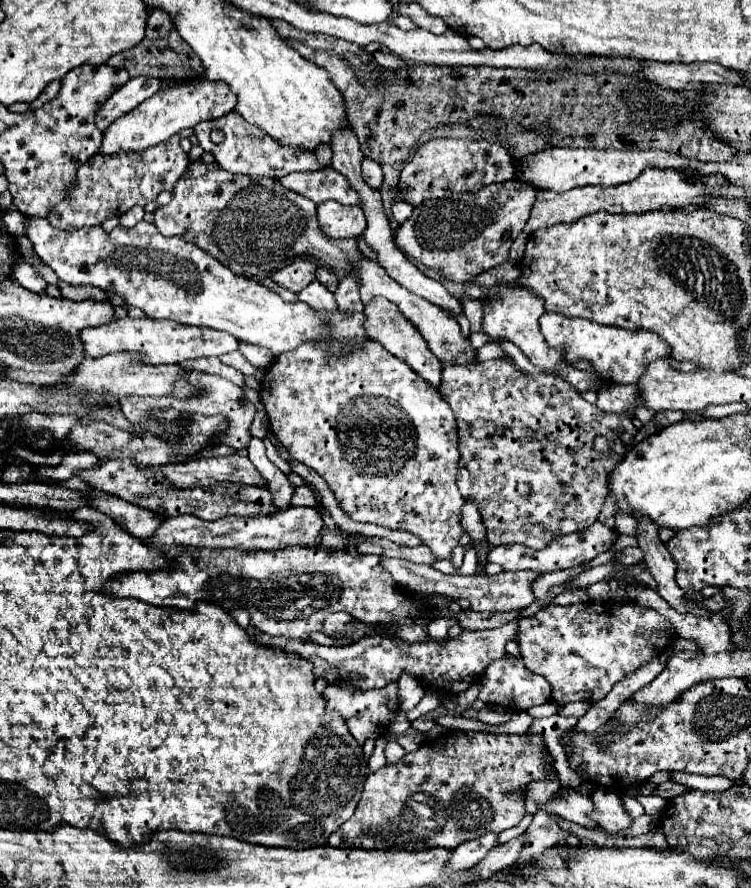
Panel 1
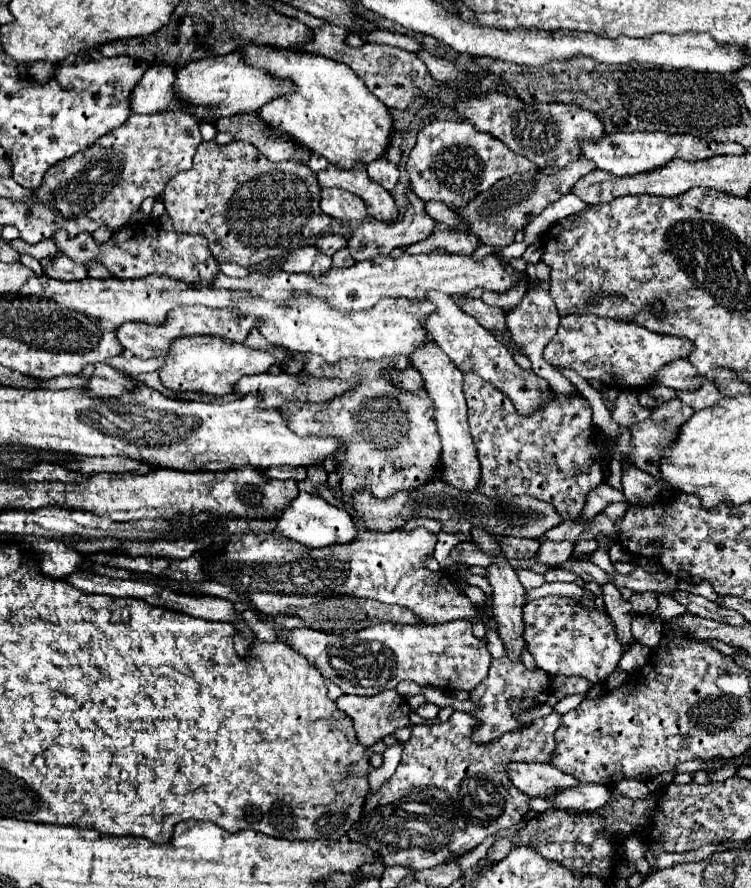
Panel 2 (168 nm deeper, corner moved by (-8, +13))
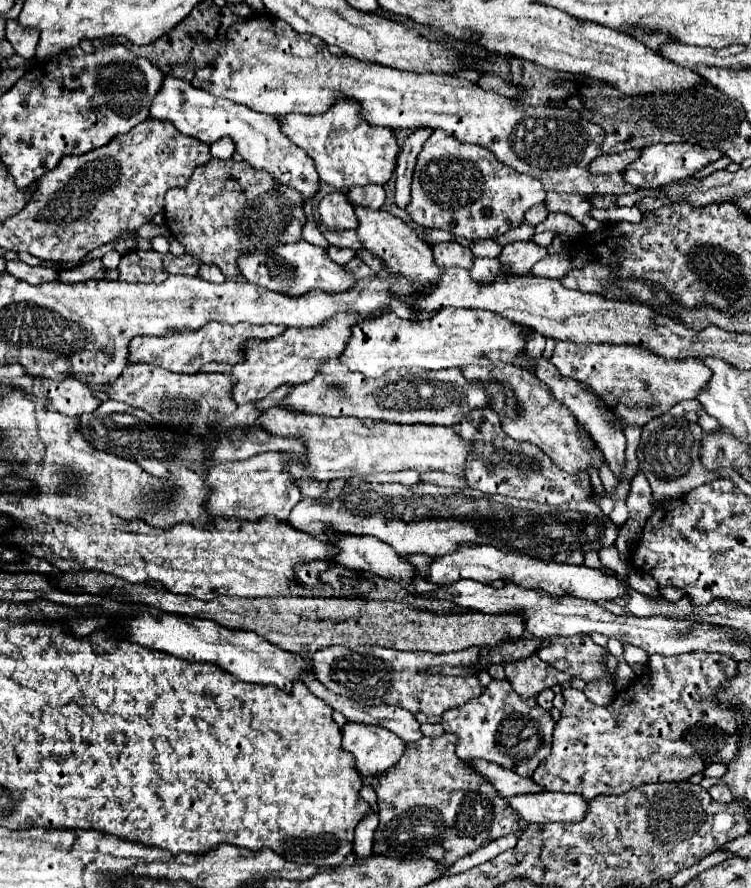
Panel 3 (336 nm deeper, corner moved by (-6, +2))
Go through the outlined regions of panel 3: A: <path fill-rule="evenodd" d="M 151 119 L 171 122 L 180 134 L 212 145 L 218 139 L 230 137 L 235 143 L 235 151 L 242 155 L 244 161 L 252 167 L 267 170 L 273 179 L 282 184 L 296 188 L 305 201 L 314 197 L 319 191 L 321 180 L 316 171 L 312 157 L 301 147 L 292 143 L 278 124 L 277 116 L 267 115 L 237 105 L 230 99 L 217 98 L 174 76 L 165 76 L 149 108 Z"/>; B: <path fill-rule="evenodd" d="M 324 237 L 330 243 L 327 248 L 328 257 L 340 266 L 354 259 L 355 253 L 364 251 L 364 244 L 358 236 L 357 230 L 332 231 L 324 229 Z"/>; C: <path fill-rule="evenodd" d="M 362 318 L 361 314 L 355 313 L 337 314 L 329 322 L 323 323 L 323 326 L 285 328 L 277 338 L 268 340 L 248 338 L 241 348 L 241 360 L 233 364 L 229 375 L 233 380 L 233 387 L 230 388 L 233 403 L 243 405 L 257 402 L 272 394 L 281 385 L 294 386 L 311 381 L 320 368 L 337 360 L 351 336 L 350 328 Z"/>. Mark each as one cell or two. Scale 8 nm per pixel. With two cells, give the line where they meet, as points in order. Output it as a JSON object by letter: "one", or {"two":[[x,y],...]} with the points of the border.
{"A":"one","B":{"two":[[330,245],[347,247],[355,252]]},"C":"one"}

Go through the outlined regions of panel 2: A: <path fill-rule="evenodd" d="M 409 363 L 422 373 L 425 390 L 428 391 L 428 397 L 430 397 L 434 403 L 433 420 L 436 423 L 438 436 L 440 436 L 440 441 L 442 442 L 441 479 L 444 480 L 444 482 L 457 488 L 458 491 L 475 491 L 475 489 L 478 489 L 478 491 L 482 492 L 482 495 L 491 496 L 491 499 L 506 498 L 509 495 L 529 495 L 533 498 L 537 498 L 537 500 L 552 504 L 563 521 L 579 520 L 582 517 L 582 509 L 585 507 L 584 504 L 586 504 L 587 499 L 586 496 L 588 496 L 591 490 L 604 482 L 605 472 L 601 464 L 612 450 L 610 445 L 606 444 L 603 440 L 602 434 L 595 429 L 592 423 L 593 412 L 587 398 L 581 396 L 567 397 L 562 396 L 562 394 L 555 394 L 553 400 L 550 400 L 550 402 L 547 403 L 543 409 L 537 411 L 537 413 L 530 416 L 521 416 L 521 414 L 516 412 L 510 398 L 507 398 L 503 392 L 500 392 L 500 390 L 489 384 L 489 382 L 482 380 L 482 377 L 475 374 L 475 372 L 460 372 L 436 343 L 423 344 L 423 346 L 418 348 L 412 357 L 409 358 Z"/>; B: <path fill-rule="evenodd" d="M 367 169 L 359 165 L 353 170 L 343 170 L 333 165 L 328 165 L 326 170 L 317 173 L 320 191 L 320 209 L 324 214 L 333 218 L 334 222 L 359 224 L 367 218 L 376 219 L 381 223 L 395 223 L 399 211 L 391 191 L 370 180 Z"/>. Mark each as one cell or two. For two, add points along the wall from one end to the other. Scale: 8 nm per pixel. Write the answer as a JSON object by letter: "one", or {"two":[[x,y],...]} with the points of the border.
{"A":{"two":[[463,373],[462,393],[466,405],[469,436],[475,448],[480,469],[477,488]]},"B":{"two":[[321,188],[324,186],[340,187],[355,194],[365,204],[366,213],[369,217]]}}

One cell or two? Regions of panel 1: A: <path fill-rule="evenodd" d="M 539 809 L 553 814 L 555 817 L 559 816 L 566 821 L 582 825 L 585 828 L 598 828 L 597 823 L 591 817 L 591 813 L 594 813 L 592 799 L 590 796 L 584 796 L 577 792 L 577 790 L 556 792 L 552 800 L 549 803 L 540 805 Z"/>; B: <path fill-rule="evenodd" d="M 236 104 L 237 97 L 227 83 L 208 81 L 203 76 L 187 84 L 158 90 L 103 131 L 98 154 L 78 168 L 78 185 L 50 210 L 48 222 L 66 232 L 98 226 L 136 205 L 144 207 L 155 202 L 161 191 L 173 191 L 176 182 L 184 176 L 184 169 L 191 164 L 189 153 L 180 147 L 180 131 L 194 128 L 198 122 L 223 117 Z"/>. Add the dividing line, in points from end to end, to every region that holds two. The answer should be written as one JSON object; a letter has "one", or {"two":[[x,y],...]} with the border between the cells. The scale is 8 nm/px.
{"A":"one","B":{"two":[[177,134],[164,142],[141,150],[120,150],[111,155],[98,154]]}}

